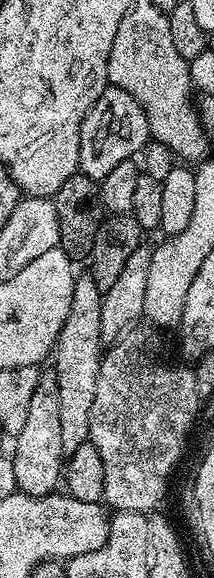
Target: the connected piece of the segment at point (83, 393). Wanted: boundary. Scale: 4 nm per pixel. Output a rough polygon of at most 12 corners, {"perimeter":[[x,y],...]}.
{"perimeter":[[74,278],[51,367],[69,457],[90,442],[103,293]]}

